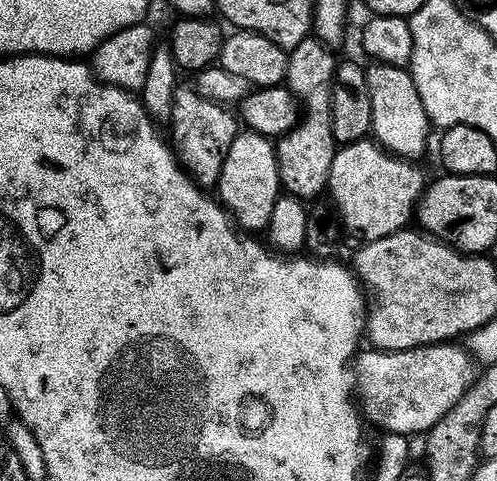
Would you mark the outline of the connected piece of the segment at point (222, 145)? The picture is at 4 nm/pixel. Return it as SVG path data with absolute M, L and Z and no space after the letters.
M178 85L173 94L171 117L167 124L173 154L182 169L202 189L216 188L217 178L223 169L223 157L227 157L227 149L231 149L231 141L235 141L237 136L239 119L229 111L232 110L228 106L213 103L192 86Z

